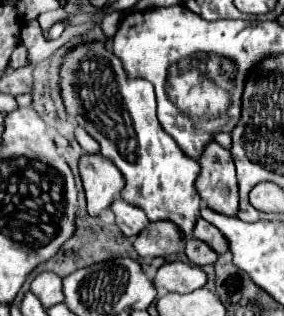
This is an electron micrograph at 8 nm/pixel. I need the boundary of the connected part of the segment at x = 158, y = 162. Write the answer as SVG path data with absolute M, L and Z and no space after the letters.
M90 43L72 49L72 53L62 63L60 75L68 117L80 123L100 143L100 153L110 159L126 179L126 187L122 189L120 197L130 205L138 205L138 209L146 213L150 223L162 219L174 221L174 225L182 229L182 237L190 237L200 213L200 197L194 189L194 181L198 177L198 161L184 155L170 139L170 135L166 135L160 127L160 121L156 119L154 87L144 79L128 79L120 59L114 57L114 53L110 53L102 43Z

